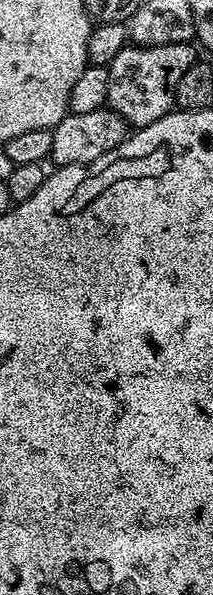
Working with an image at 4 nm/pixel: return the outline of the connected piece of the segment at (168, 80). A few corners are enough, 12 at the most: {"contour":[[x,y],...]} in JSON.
{"contour":[[190,43],[126,45],[109,63],[109,110],[131,128],[175,110]]}

